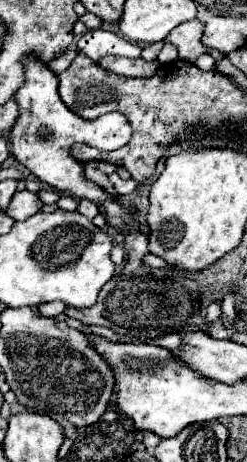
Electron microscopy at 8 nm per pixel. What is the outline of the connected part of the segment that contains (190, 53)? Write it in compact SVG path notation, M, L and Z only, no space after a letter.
M189 20L179 24L171 34L167 34L165 42L171 42L179 50L179 58L187 62L195 62L201 54L211 54L215 60L221 60L223 56L207 46L201 44L201 34L203 34L203 22L201 20Z

